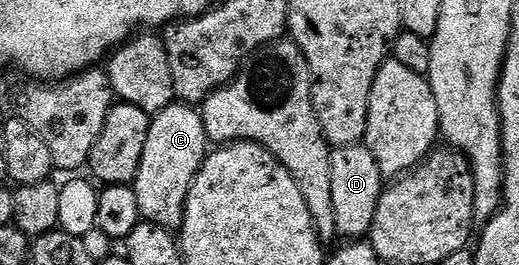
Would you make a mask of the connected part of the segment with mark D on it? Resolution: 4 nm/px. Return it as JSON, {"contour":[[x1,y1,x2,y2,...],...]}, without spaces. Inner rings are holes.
{"contour":[[363,143,338,145,331,152,331,200,335,206,335,227,345,239,365,239,375,223,375,207,383,192,383,178,375,155]]}

